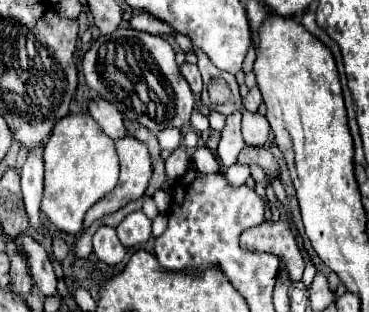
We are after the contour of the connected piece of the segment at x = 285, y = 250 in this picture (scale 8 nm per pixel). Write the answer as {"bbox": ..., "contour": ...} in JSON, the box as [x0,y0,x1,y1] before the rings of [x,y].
{"bbox":[240,222,304,280],"contour":[[[264,222],[256,230],[242,234],[240,246],[248,252],[268,252],[286,260],[290,280],[300,280],[304,272],[304,260],[300,248],[284,222]]]}

